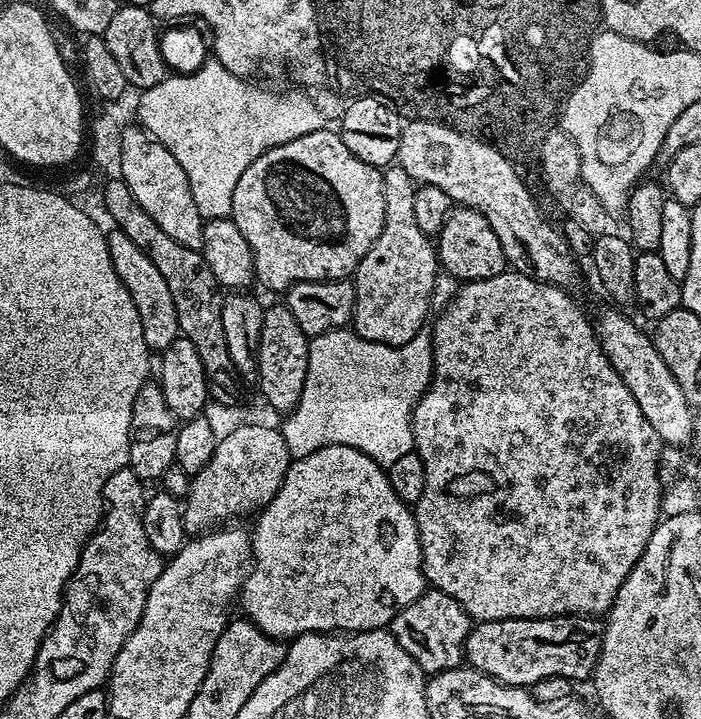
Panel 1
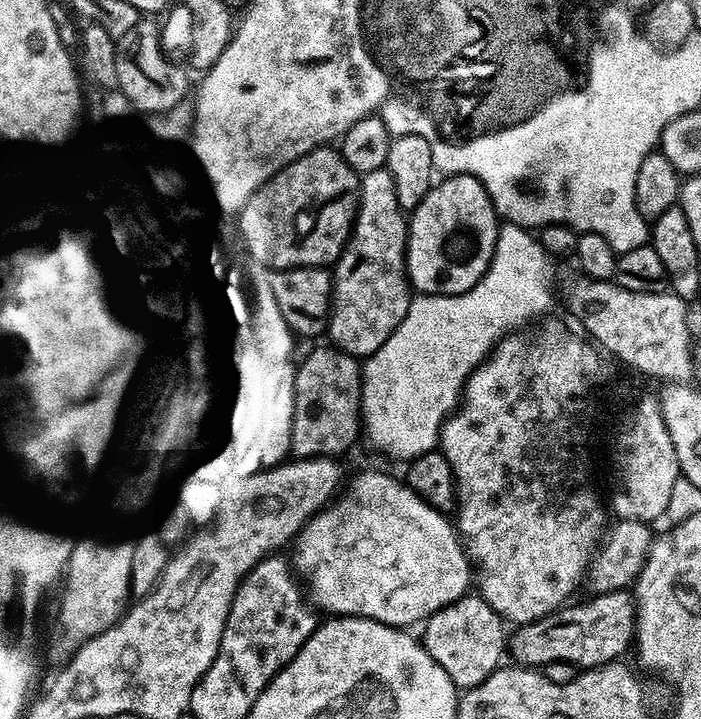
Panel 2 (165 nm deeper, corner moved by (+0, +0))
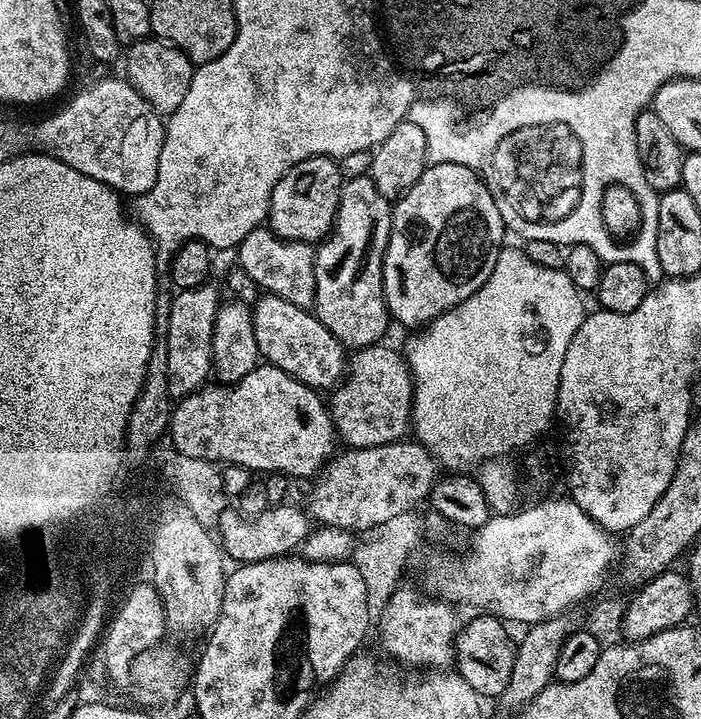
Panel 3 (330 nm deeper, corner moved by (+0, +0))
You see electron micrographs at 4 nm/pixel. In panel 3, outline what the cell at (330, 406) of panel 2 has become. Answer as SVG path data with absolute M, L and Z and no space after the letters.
M381 342L379 344L371 344L369 348L362 348L351 353L350 359L346 364L346 375L339 384L336 385L334 391L331 393L330 411L332 414L332 422L336 425L336 434L341 441L345 440L345 445L348 448L373 448L374 446L382 446L383 444L392 444L395 440L405 439L409 435L410 425L412 423L412 389L414 387L412 382L412 371L408 369L408 361L403 355L400 356L392 348L387 348L387 343Z

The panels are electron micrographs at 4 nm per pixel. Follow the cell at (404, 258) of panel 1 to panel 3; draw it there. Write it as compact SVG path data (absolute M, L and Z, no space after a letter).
M371 175L344 180L340 185L336 223L330 235L319 241L316 248L314 315L348 350L381 343L390 325L382 266L392 229L392 210L389 200L378 194L378 186L374 186Z

